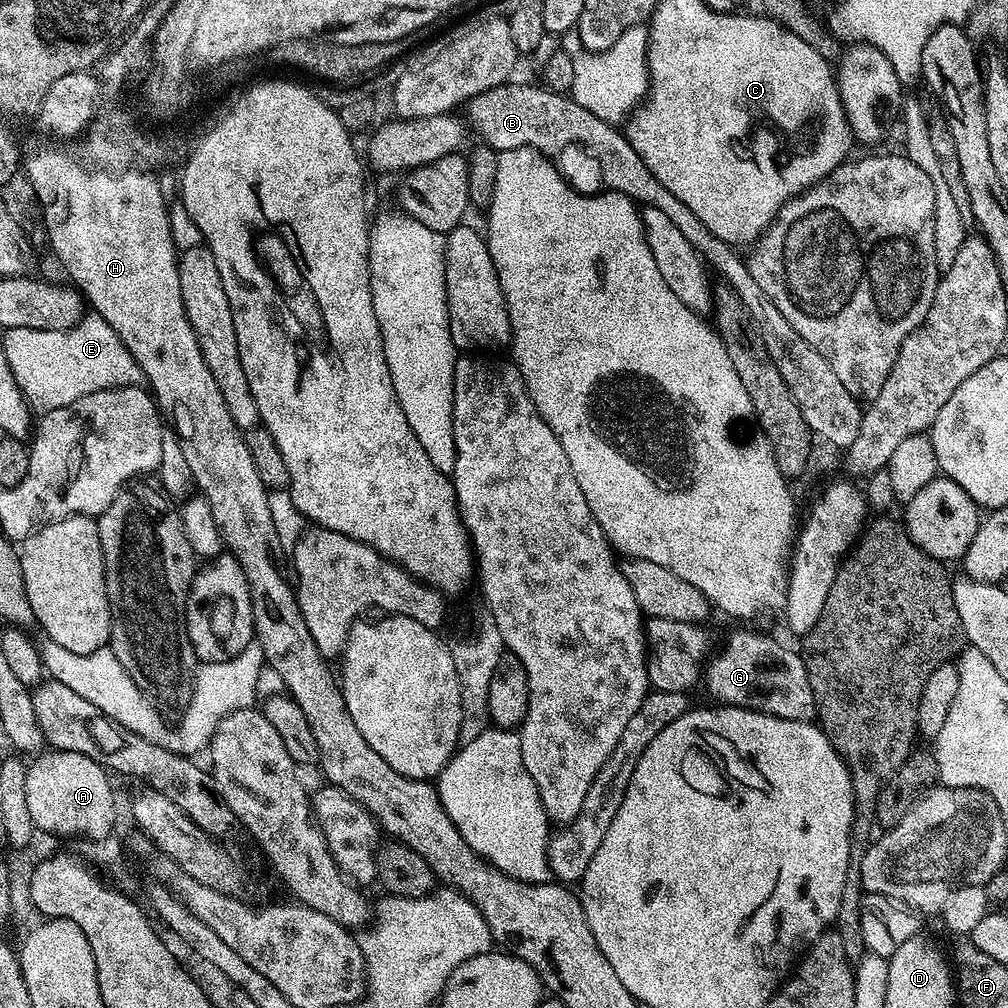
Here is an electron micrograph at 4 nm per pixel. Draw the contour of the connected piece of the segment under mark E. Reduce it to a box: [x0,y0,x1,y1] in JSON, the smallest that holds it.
[3,315,144,413]

